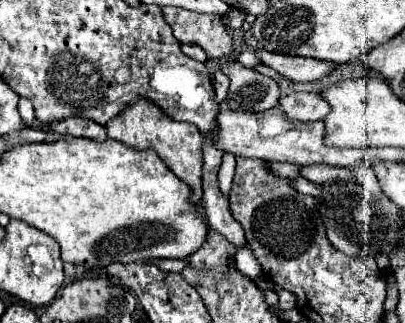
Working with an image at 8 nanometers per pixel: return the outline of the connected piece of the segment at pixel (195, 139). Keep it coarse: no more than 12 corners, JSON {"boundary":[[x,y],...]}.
{"boundary":[[149,98],[107,122],[107,136],[163,162],[199,202],[203,136]]}

